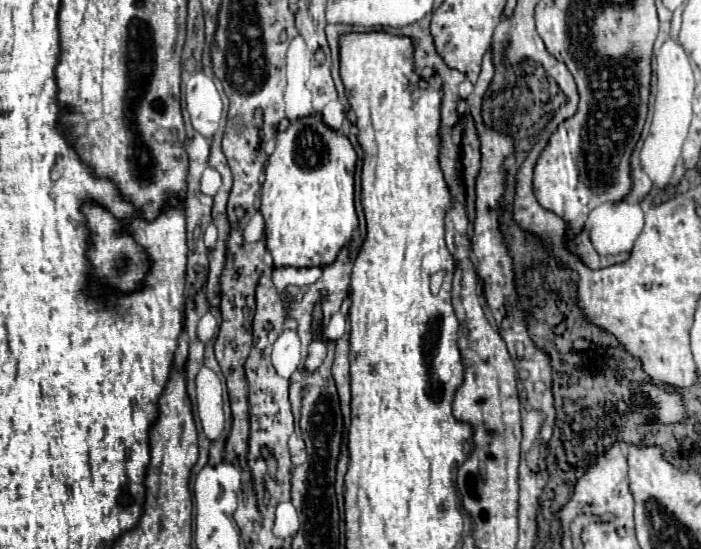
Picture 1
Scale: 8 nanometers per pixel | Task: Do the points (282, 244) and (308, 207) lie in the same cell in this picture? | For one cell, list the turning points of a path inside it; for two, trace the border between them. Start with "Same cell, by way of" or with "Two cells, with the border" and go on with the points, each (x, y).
Same cell, by way of (303, 229)

